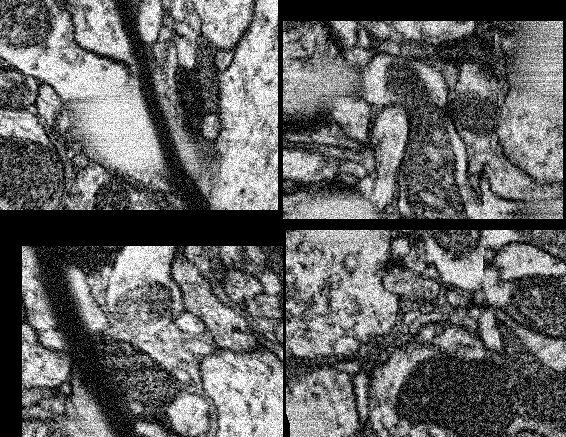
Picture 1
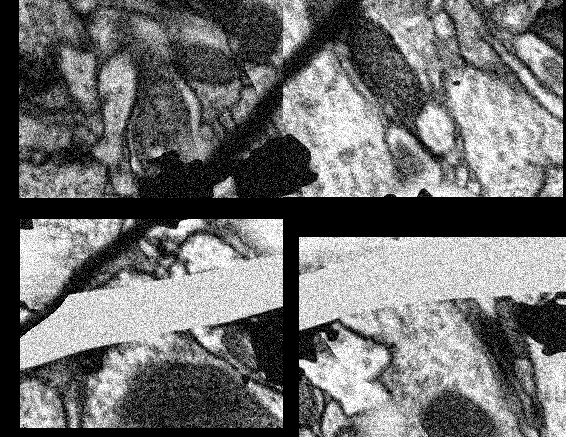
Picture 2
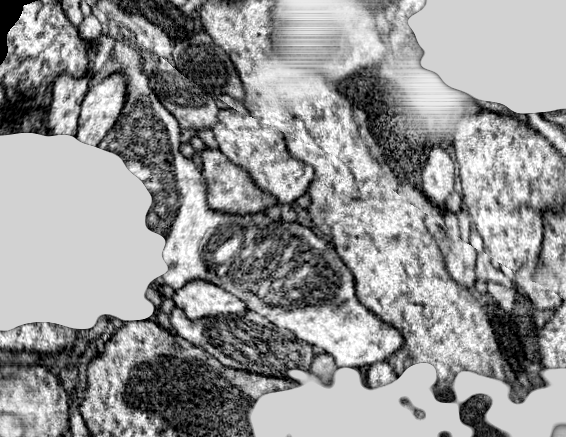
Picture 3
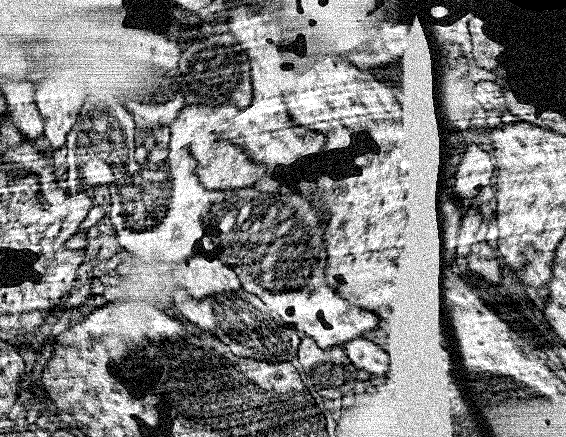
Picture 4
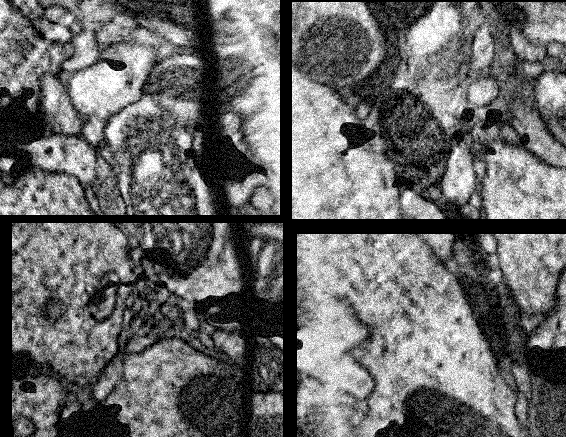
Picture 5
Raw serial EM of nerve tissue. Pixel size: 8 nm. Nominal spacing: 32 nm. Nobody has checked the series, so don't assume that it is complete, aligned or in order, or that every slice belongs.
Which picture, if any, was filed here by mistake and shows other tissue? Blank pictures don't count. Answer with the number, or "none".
none

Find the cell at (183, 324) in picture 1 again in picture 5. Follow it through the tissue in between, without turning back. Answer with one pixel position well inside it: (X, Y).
(481, 93)

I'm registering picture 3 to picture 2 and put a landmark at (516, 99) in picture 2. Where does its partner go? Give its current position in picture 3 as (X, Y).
(515, 127)

